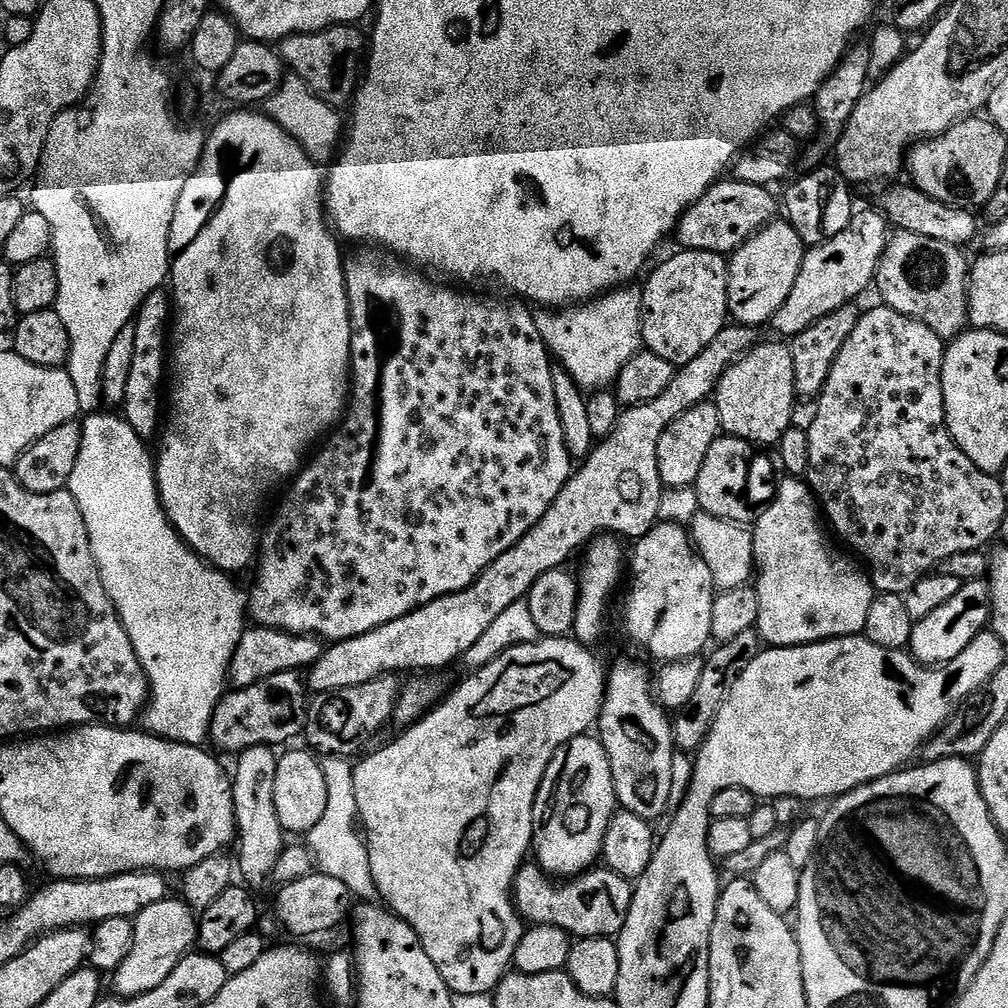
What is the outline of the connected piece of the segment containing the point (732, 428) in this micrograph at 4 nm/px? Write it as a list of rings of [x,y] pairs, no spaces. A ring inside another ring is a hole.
[[[761,342],[756,345],[755,348],[749,350],[744,356],[740,357],[738,362],[734,362],[726,370],[726,374],[722,374],[720,384],[717,386],[714,393],[714,403],[718,406],[718,418],[720,419],[721,429],[727,435],[734,438],[742,438],[746,442],[750,442],[753,446],[760,446],[760,444],[772,444],[772,446],[779,445],[782,434],[786,434],[786,430],[792,427],[792,411],[794,406],[798,403],[798,397],[796,394],[796,387],[794,386],[794,358],[792,357],[791,347],[784,342],[776,342],[780,344],[767,344],[767,342]]]

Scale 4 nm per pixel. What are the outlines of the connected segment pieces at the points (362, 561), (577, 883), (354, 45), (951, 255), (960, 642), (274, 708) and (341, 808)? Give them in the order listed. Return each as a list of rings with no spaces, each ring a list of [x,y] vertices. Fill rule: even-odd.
[[[376,246],[361,252],[364,253],[349,259],[346,264],[348,311],[352,313],[350,407],[338,430],[331,433],[332,441],[301,467],[291,481],[292,489],[285,494],[272,525],[265,532],[263,529],[254,561],[256,585],[247,593],[247,615],[251,619],[253,616],[259,627],[277,628],[296,636],[317,636],[325,642],[366,634],[426,606],[426,602],[434,602],[434,598],[469,588],[499,556],[506,554],[510,546],[518,543],[540,521],[546,510],[550,510],[554,498],[558,498],[562,486],[566,486],[574,471],[572,455],[566,450],[566,438],[562,436],[558,402],[554,402],[554,364],[533,313],[528,313],[529,305],[516,298],[483,300],[480,296],[459,292],[456,289],[459,287],[435,284],[411,263]]]
[[[535,862],[525,863],[512,883],[512,899],[517,912],[529,925],[558,926],[576,938],[585,936],[619,937],[628,917],[633,885],[617,872],[596,866],[568,879],[553,878]]]
[[[336,24],[332,28],[323,28],[321,32],[287,36],[278,44],[285,69],[307,84],[309,91],[318,99],[337,110],[343,109],[343,104],[345,107],[356,95],[358,73],[366,52],[365,33],[363,36],[358,29],[351,24]]]
[[[899,230],[891,233],[888,246],[880,259],[876,271],[875,291],[880,291],[883,307],[898,310],[906,318],[914,318],[946,342],[951,342],[969,327],[968,323],[968,270],[969,257],[964,257],[957,245],[950,242],[937,242],[935,238],[922,238],[922,234],[910,234]]]
[[[987,579],[970,580],[961,583],[958,594],[944,603],[939,610],[926,618],[915,621],[912,625],[912,642],[910,651],[921,664],[929,666],[943,666],[950,663],[981,630],[987,629],[992,615],[992,601],[988,591]]]
[[[283,672],[282,674],[270,674],[262,682],[254,686],[245,688],[233,687],[225,691],[224,696],[218,702],[214,710],[214,718],[208,727],[208,740],[213,749],[221,748],[224,752],[239,754],[254,746],[277,746],[284,744],[287,740],[292,740],[295,736],[299,737],[304,731],[308,721],[308,705],[310,703],[310,693],[306,687],[306,680],[300,672]]]
[[[324,756],[320,760],[320,769],[324,771],[326,778],[328,801],[318,826],[314,826],[306,833],[306,846],[312,852],[317,871],[345,883],[355,899],[373,903],[379,897],[379,892],[370,868],[368,845],[358,827],[358,802],[354,798],[353,765],[342,756]]]

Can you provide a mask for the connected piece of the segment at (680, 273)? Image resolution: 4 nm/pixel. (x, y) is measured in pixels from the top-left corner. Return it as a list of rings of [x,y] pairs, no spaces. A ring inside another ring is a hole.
[[[676,250],[669,260],[664,260],[656,269],[647,273],[648,281],[642,284],[642,330],[640,339],[647,351],[658,354],[658,358],[666,358],[666,362],[682,366],[692,359],[698,358],[714,338],[729,323],[728,314],[728,265],[725,257],[717,252],[689,252]]]

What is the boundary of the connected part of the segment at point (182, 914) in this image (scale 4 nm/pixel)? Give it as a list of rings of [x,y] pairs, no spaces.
[[[169,898],[146,906],[142,914],[134,917],[134,944],[126,962],[118,966],[114,974],[116,980],[115,995],[120,998],[141,996],[166,982],[178,966],[178,962],[193,951],[196,944],[197,913],[193,912],[183,899]]]

